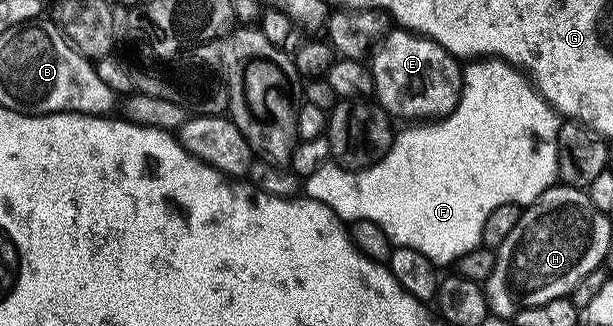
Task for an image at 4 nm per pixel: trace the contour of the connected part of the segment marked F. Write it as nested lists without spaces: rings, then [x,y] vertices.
[[[473,59],[464,66],[461,75],[461,98],[457,100],[450,113],[446,113],[440,119],[430,120],[428,123],[413,123],[410,129],[405,129],[396,134],[393,145],[387,151],[387,155],[381,161],[375,162],[367,169],[355,169],[350,171],[346,166],[336,163],[327,163],[319,167],[311,176],[304,178],[304,196],[315,199],[327,207],[333,209],[336,217],[340,217],[342,222],[350,221],[370,221],[380,227],[390,239],[394,246],[403,249],[414,249],[419,251],[419,255],[427,255],[427,259],[432,261],[434,266],[452,266],[467,251],[478,248],[481,245],[483,235],[483,223],[487,223],[487,215],[495,211],[495,207],[504,205],[520,205],[522,207],[530,205],[533,201],[543,195],[551,186],[558,184],[557,175],[557,136],[561,130],[562,118],[556,109],[537,92],[532,81],[522,70],[515,65],[510,65],[508,61],[500,59]]]

